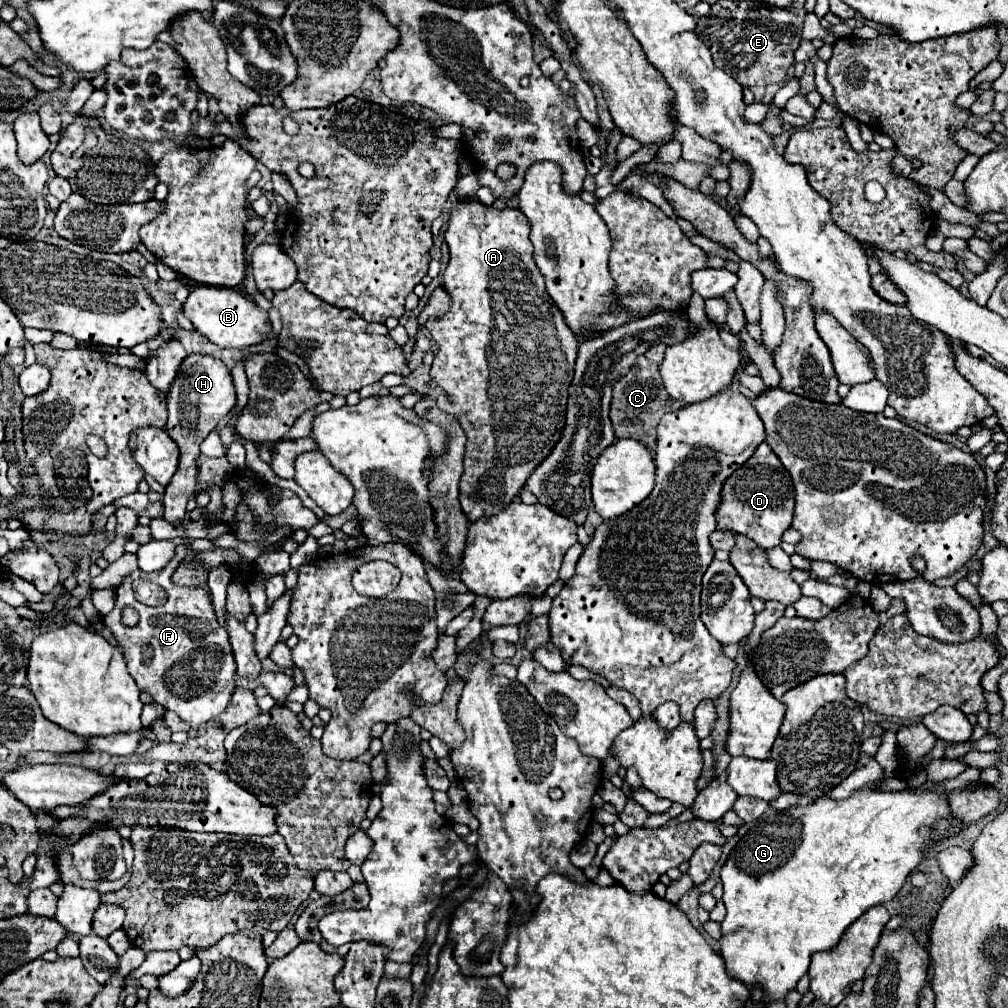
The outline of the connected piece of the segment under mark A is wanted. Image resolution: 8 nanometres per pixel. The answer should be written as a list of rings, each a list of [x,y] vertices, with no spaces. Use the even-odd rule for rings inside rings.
[[[476,195],[474,197],[464,197],[464,199],[456,199],[454,207],[450,209],[450,217],[448,217],[448,229],[444,233],[444,239],[450,247],[450,261],[448,267],[444,271],[444,287],[446,291],[450,291],[452,297],[452,305],[450,311],[442,317],[442,319],[434,319],[428,325],[428,331],[432,335],[432,339],[438,343],[438,353],[434,357],[430,375],[432,379],[444,389],[444,393],[436,399],[438,407],[446,413],[450,413],[460,427],[464,429],[468,441],[466,441],[466,455],[464,455],[464,473],[460,479],[460,505],[462,511],[466,513],[468,521],[472,519],[480,519],[486,515],[494,515],[494,511],[502,511],[502,507],[508,507],[512,503],[512,499],[516,495],[520,495],[524,481],[528,479],[528,473],[542,463],[542,459],[550,453],[550,447],[554,447],[554,443],[558,441],[558,435],[562,433],[562,423],[564,423],[564,415],[566,415],[566,399],[568,399],[568,387],[572,383],[574,377],[574,361],[576,361],[576,351],[578,351],[578,337],[574,337],[572,329],[566,325],[562,311],[556,307],[556,303],[550,299],[546,287],[544,287],[544,275],[540,273],[540,269],[536,267],[534,259],[532,259],[532,243],[528,239],[528,227],[530,223],[526,221],[526,217],[522,215],[522,211],[518,207],[504,207],[504,209],[496,209],[494,205],[484,205]]]

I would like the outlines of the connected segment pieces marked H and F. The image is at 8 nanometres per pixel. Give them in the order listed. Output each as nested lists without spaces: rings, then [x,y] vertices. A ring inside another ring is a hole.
[[[192,353],[188,355],[178,373],[176,379],[170,385],[168,391],[168,435],[178,443],[180,447],[180,465],[174,473],[172,481],[166,485],[164,493],[164,519],[172,523],[180,523],[186,513],[186,503],[192,499],[194,489],[200,481],[200,469],[196,465],[196,459],[200,457],[200,443],[220,425],[224,417],[232,411],[236,405],[236,391],[232,385],[232,375],[228,367],[210,355]]]
[[[178,545],[174,559],[158,573],[134,571],[116,589],[116,605],[104,615],[104,627],[112,633],[118,647],[124,653],[130,675],[134,677],[140,691],[148,693],[154,703],[174,711],[192,729],[202,729],[208,721],[216,719],[228,705],[236,689],[236,663],[230,647],[230,635],[224,625],[220,625],[214,609],[212,597],[206,587],[180,587],[172,581],[172,573],[184,563],[186,547]],[[134,579],[148,579],[158,583],[168,599],[160,607],[148,607],[136,601],[132,591]],[[132,607],[140,615],[138,625],[126,627],[122,623],[122,609]]]

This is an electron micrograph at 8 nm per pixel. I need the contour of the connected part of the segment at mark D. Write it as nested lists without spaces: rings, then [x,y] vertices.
[[[762,443],[754,455],[736,469],[722,485],[720,503],[716,509],[716,521],[718,529],[728,529],[740,535],[746,535],[754,539],[762,549],[770,549],[780,545],[782,533],[792,523],[792,511],[794,511],[794,487],[788,471],[782,467],[780,459],[774,455],[774,451],[768,447],[768,443]]]

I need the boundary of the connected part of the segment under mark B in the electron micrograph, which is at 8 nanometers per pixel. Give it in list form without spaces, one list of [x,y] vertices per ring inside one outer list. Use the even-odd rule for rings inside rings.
[[[196,285],[186,303],[182,305],[182,313],[192,321],[198,333],[202,333],[208,341],[212,341],[218,347],[246,347],[256,345],[266,339],[266,335],[272,331],[272,325],[268,321],[268,313],[262,311],[256,303],[246,299],[240,291],[228,289],[228,287],[210,287],[210,285]]]

